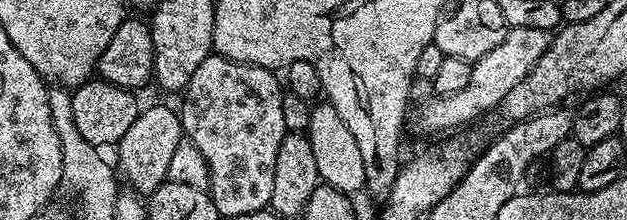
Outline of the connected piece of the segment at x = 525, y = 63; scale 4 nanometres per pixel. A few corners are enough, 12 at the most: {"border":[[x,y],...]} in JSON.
{"border":[[509,28],[467,86],[430,95],[425,132],[480,118],[543,58],[550,30]]}

